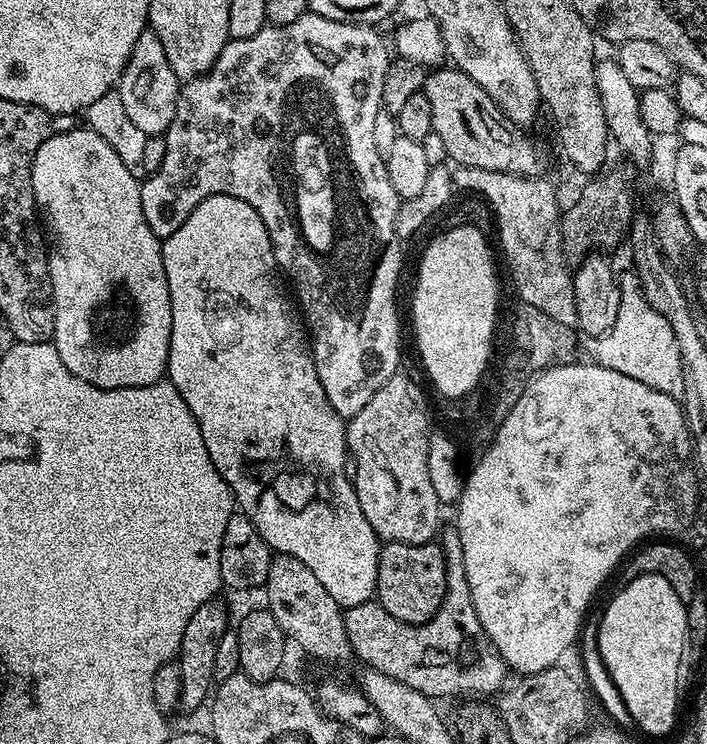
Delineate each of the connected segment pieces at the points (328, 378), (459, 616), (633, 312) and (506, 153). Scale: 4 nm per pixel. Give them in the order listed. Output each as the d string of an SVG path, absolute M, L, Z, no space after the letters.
M307 11L302 18L286 26L265 26L261 32L254 34L254 38L229 40L222 54L218 54L218 62L208 73L187 81L181 87L174 110L174 122L170 122L163 135L166 158L162 160L162 166L158 166L158 170L151 173L140 186L142 214L146 214L146 222L152 233L161 238L174 234L174 230L178 230L178 226L182 226L182 222L190 218L195 208L211 196L226 194L242 198L242 202L250 202L250 206L258 210L270 234L276 263L282 269L283 275L292 279L291 287L310 333L312 357L316 363L318 378L322 382L322 390L326 390L330 406L334 406L336 413L345 418L356 416L358 410L362 410L362 406L366 406L366 402L370 402L370 398L374 398L374 394L382 390L384 383L391 376L397 375L399 368L396 367L400 364L400 316L396 313L396 283L400 280L404 252L400 249L402 241L396 232L396 219L402 201L394 186L390 186L384 158L379 156L377 147L374 146L374 118L382 111L382 81L386 78L390 63L389 45L386 40L384 45L383 38L376 32L379 31L370 24L334 22L330 18L322 18Z
M454 526L445 527L439 533L438 543L448 567L448 589L440 609L425 624L395 623L392 615L375 599L367 600L365 604L359 604L353 608L343 609L346 638L350 638L352 655L357 661L361 660L359 662L361 665L378 670L386 674L386 678L394 678L429 698L437 698L436 696L495 697L505 687L504 679L510 676L510 669L490 642L486 630L482 630L482 622L478 622L478 610L474 610L474 598L470 598L470 582L466 578L466 554L462 554L460 531Z
M629 274L620 280L618 318L614 318L614 326L610 326L599 340L595 363L618 370L618 374L626 374L626 378L634 378L654 390L662 390L662 394L683 397L682 357L678 341L666 318L653 305L647 304L635 275Z
M440 66L424 77L422 89L434 117L433 132L442 138L448 160L462 168L509 172L515 176L539 177L540 152L527 131L510 123L502 110L467 74L455 66Z

